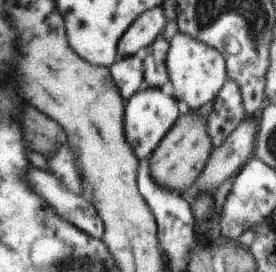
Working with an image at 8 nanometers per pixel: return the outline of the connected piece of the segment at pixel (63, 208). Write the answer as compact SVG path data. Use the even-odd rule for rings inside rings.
M31 168L29 180L33 188L47 200L47 204L67 222L73 222L79 230L87 232L89 236L101 238L103 236L103 222L97 216L93 204L89 204L83 196L67 190L59 178L53 178L49 172Z

